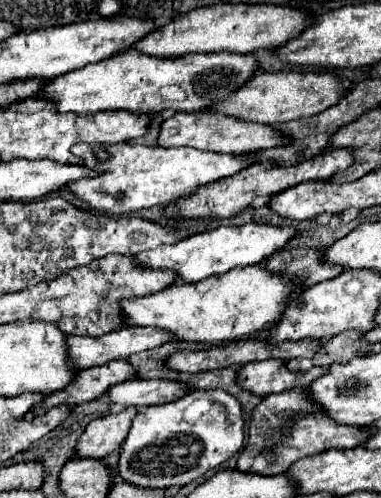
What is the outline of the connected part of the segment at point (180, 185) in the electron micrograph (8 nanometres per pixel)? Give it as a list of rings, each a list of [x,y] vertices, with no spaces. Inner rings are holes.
[[[76,145],[76,155],[84,159],[84,165],[96,171],[102,171],[94,179],[82,179],[78,183],[70,183],[70,191],[92,205],[96,211],[104,215],[128,215],[142,207],[154,207],[154,205],[166,205],[180,197],[192,195],[198,187],[210,185],[214,181],[220,181],[224,177],[232,177],[240,173],[242,169],[252,165],[252,153],[246,155],[230,155],[230,153],[212,153],[212,151],[200,151],[192,147],[146,147],[146,145],[114,145],[106,147],[110,153],[108,161],[94,159],[94,153],[84,145]]]

